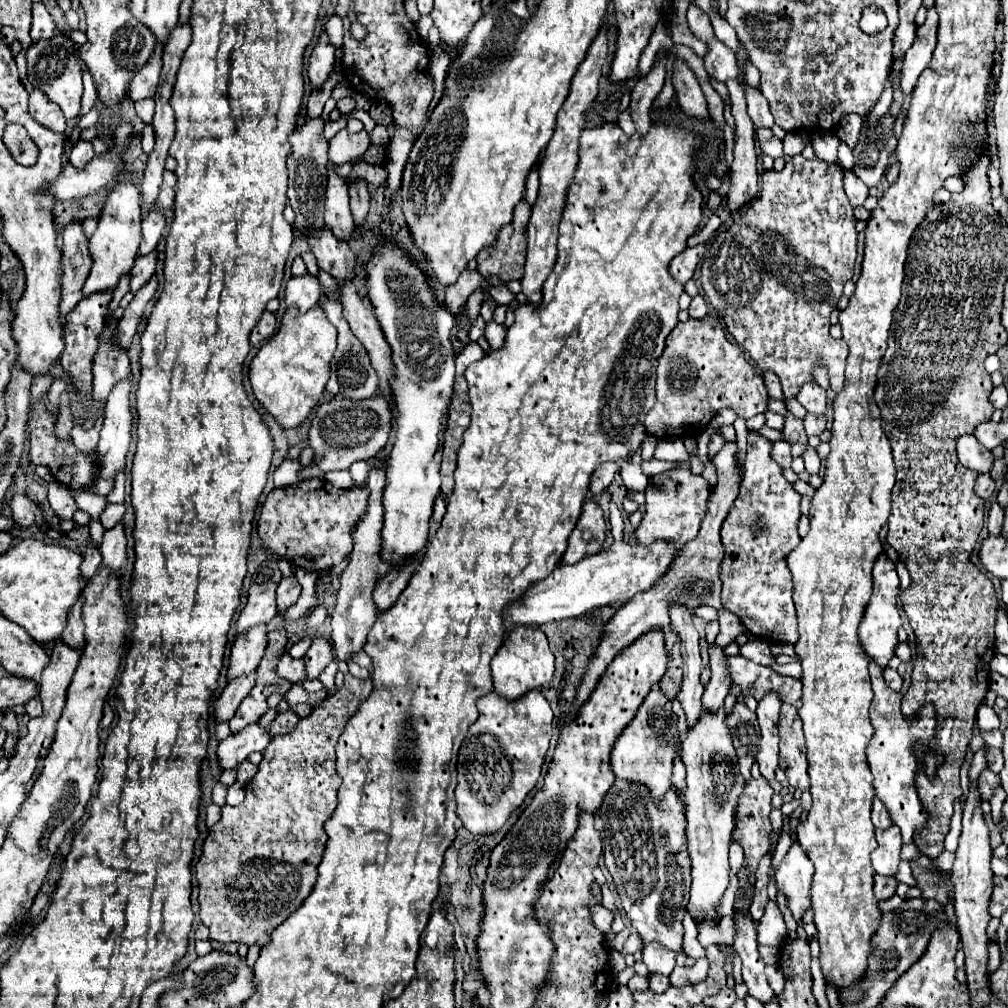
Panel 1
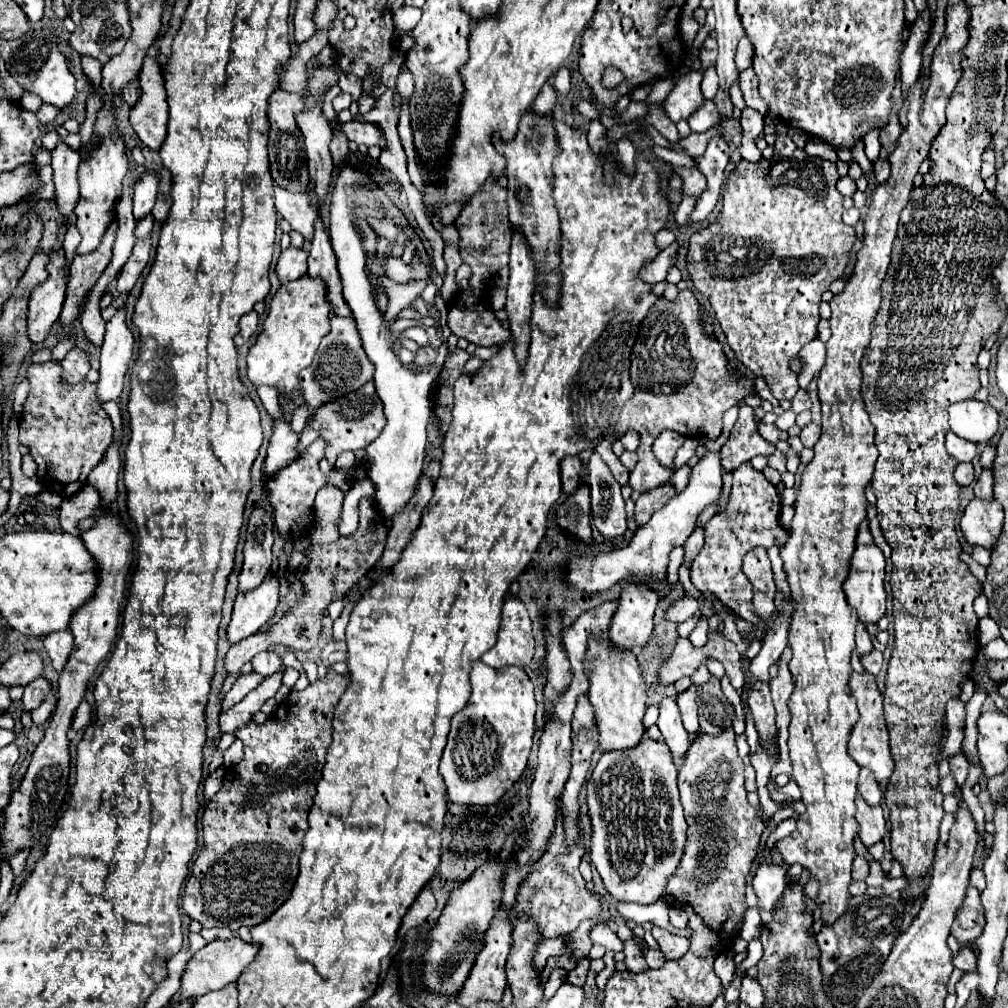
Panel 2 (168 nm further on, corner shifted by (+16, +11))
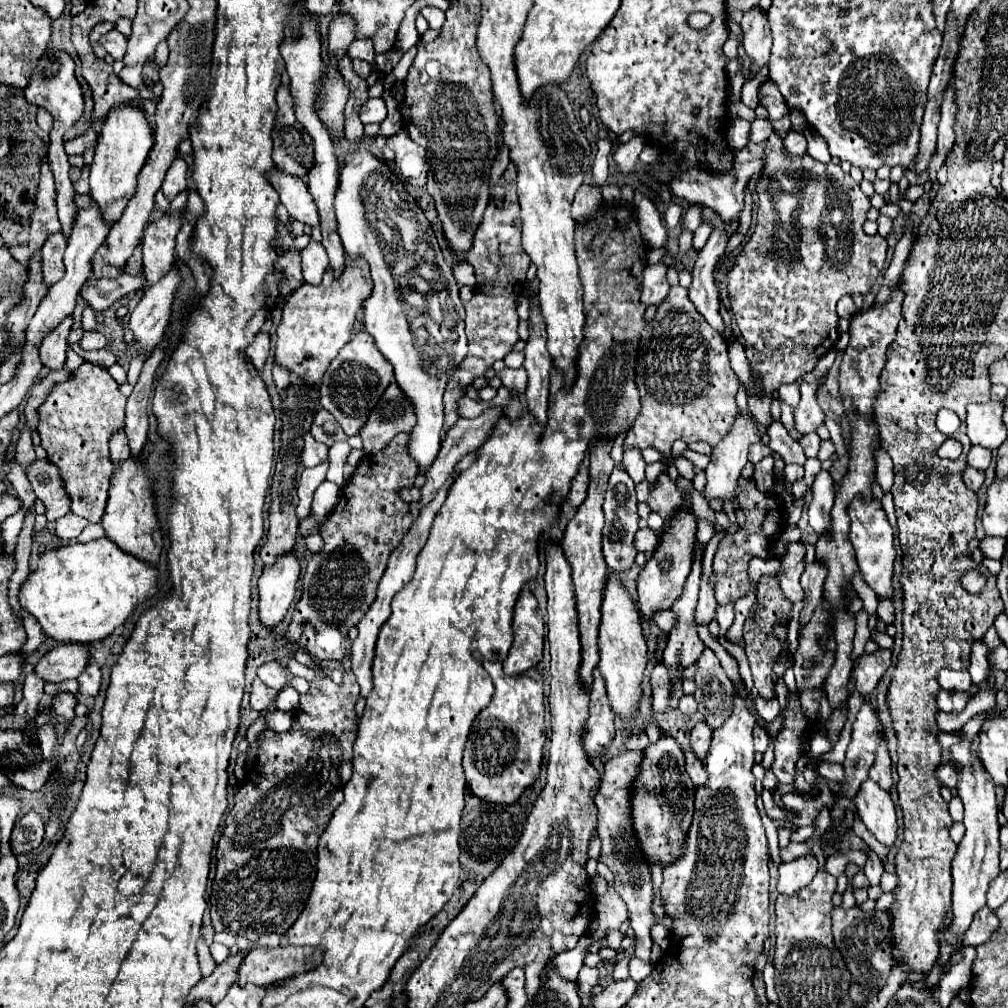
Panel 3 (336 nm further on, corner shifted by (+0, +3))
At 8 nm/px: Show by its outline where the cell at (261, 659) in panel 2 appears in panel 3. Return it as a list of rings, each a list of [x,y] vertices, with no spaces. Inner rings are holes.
[[[276,660],[262,664],[258,668],[258,678],[266,686],[270,686],[274,690],[282,690],[288,684],[288,672],[286,672],[286,668],[280,662],[276,662]]]

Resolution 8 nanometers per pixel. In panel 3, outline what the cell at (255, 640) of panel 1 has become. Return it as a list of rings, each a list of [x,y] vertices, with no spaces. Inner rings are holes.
[[[294,550],[284,552],[272,566],[264,566],[258,580],[260,594],[260,622],[268,628],[276,628],[286,616],[300,576],[300,558]]]

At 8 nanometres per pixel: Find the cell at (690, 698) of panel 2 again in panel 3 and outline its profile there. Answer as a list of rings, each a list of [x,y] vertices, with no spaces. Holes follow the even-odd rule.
[[[698,722],[698,724],[692,728],[692,736],[690,736],[690,748],[694,750],[696,758],[704,760],[708,748],[710,748],[710,740],[712,740],[712,730],[708,728],[708,724]]]

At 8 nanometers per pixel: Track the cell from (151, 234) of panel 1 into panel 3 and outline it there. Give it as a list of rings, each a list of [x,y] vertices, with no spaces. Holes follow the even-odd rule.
[[[176,158],[172,166],[168,168],[164,184],[162,184],[162,192],[168,200],[180,194],[182,190],[186,190],[186,172],[188,172],[188,164],[182,158]]]

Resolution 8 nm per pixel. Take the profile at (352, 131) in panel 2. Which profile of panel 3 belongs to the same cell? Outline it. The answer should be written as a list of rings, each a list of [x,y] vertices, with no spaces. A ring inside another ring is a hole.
[[[404,130],[390,136],[388,146],[396,152],[396,166],[402,178],[412,186],[424,186],[428,176],[428,160],[424,148],[418,146]]]

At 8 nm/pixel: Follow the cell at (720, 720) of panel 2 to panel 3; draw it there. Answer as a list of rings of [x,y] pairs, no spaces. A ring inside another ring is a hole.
[[[708,646],[700,654],[700,660],[696,662],[694,684],[696,684],[694,698],[700,700],[700,710],[706,712],[706,724],[710,728],[720,726],[728,710],[728,704],[732,704],[734,684],[726,676],[726,672],[720,666],[720,660]]]

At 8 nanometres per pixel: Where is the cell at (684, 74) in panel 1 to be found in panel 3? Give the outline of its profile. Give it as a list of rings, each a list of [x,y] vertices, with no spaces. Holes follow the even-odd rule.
[[[756,118],[756,120],[752,122],[752,136],[750,136],[750,142],[754,142],[754,144],[764,142],[764,140],[768,140],[770,134],[774,134],[774,126],[770,124],[770,120]]]

